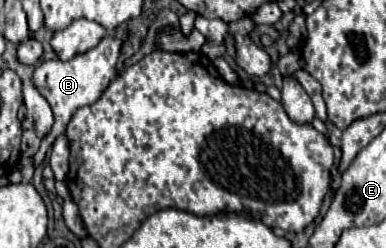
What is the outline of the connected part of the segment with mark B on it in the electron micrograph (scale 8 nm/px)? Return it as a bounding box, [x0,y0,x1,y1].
[32,27,126,165]

